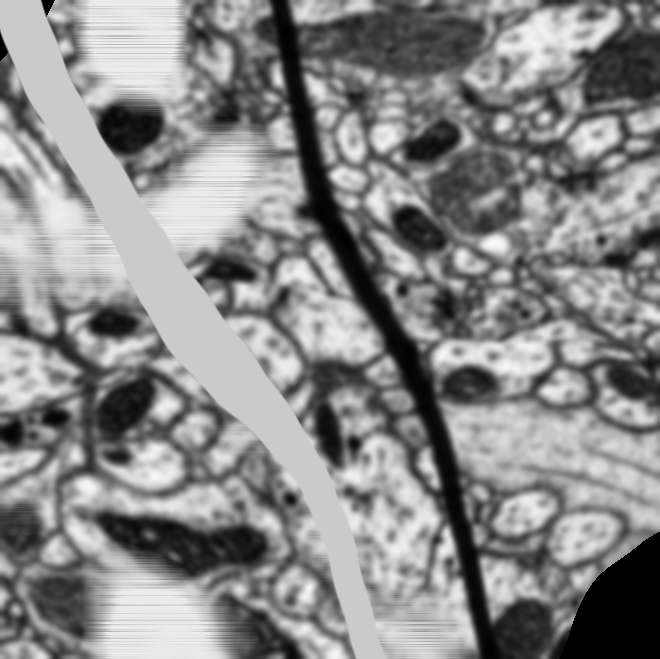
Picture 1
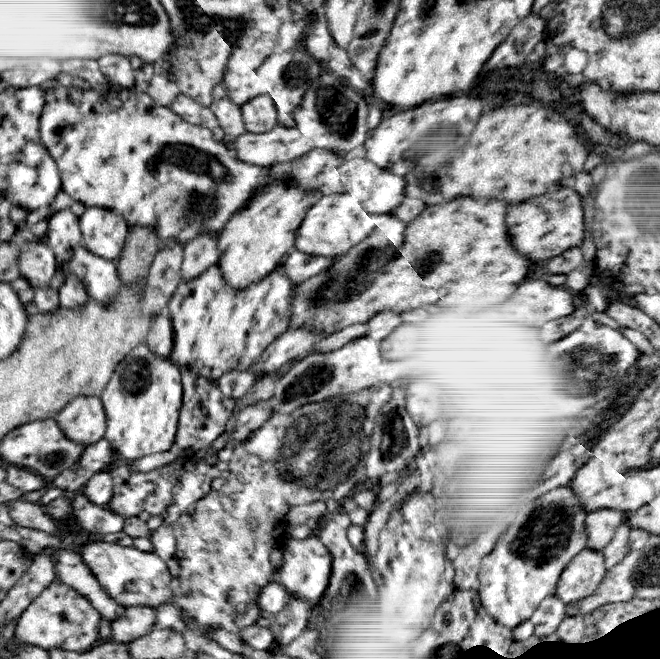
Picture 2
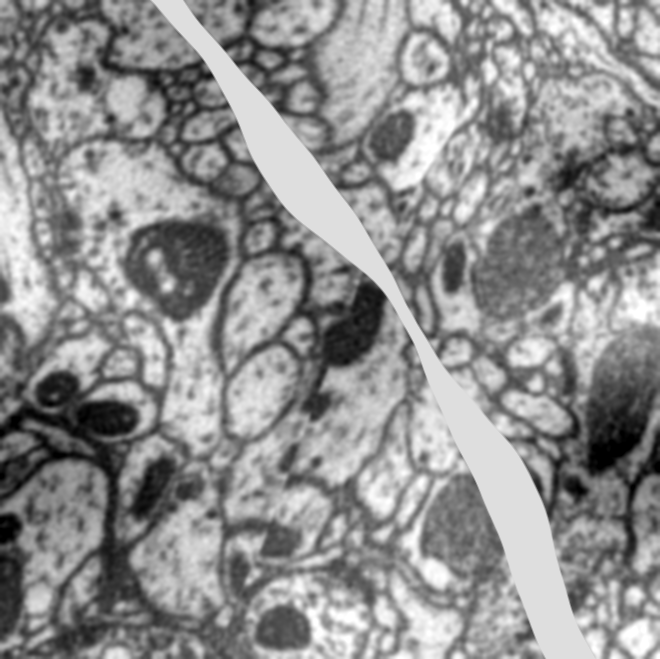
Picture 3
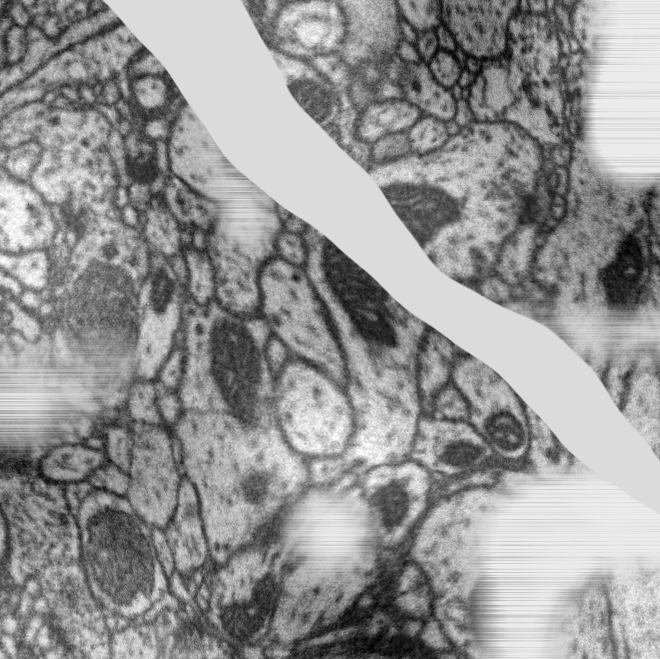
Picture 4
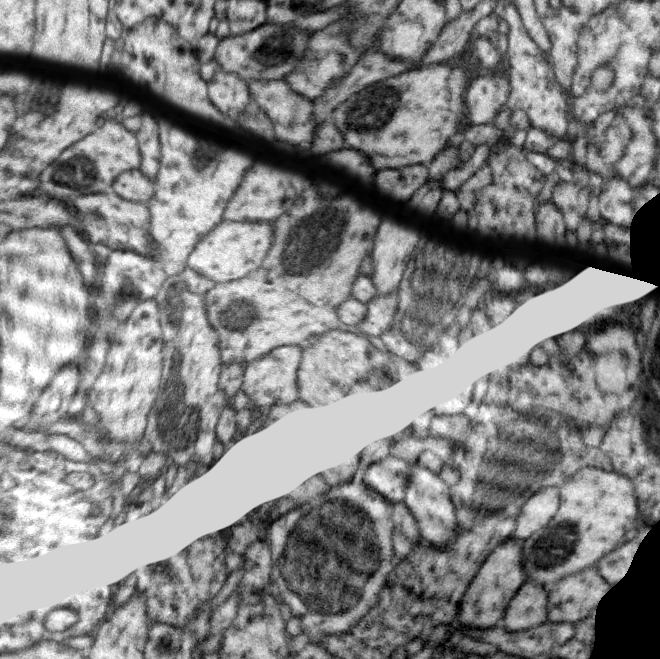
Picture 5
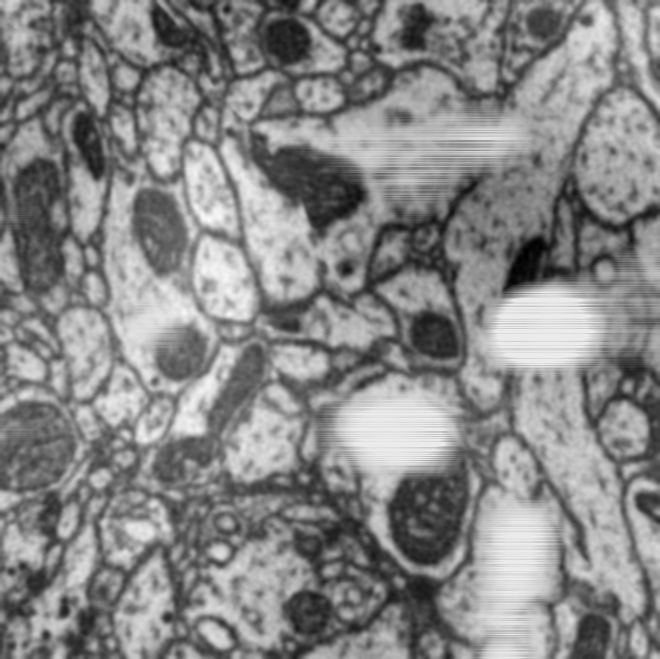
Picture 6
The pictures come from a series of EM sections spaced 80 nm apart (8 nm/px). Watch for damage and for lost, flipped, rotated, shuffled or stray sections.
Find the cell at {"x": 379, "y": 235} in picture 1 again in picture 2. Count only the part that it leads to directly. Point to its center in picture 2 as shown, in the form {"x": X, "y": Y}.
{"x": 289, "y": 346}

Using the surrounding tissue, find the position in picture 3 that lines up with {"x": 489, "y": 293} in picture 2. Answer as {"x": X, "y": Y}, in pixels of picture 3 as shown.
{"x": 368, "y": 441}

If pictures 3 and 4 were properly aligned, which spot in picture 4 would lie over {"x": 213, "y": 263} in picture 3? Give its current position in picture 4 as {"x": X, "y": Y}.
{"x": 343, "y": 283}

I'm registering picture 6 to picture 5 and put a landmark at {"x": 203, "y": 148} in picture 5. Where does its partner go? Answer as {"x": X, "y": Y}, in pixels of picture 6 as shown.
{"x": 320, "y": 232}

